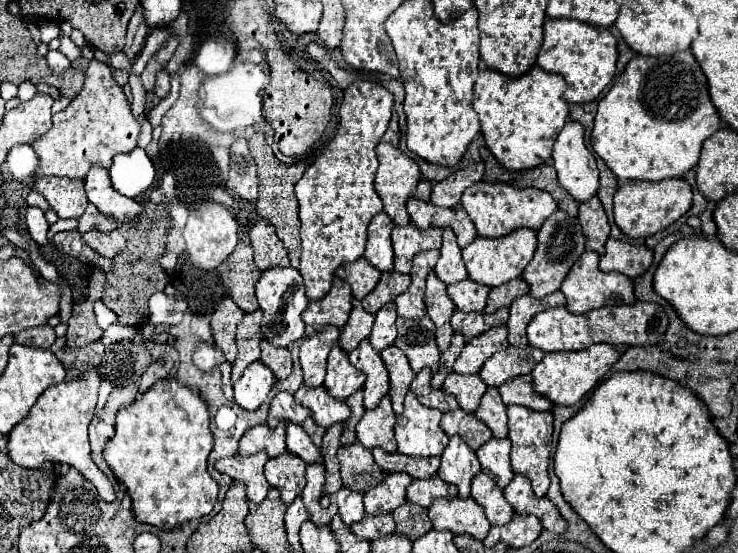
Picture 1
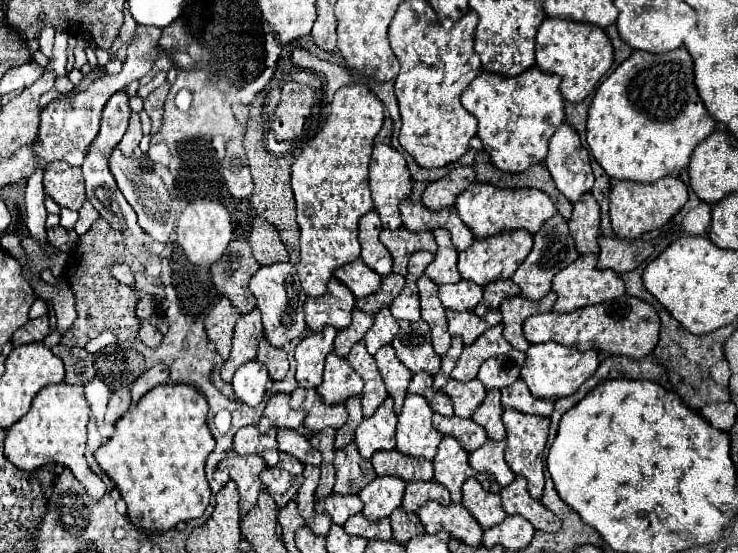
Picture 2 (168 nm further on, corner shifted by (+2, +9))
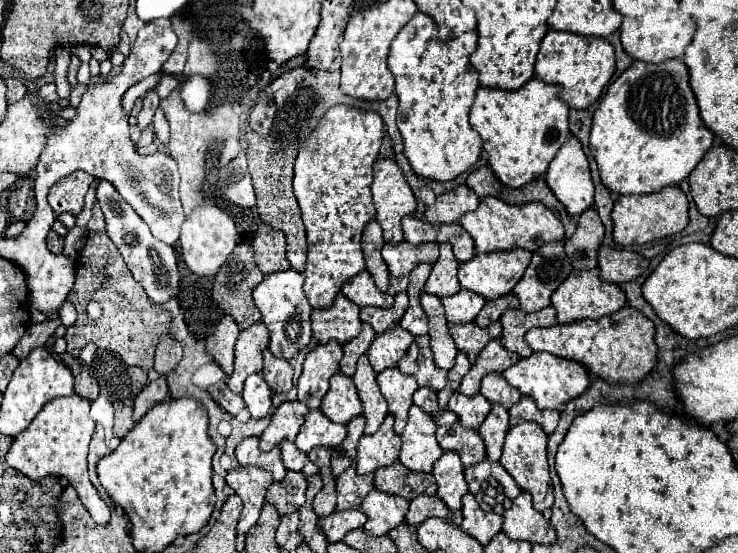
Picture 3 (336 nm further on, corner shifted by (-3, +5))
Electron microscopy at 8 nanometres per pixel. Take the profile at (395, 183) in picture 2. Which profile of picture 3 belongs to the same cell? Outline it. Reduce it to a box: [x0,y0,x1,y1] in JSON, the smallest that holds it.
[371,160,415,244]

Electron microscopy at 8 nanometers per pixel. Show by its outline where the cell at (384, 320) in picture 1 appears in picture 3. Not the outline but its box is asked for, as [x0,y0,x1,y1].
[367,326,413,374]

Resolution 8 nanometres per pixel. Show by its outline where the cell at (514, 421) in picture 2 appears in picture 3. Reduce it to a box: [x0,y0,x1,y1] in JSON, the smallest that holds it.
[499,422,553,512]

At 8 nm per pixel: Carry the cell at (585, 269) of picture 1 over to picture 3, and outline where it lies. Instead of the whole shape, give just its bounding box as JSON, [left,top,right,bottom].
[551,270,627,324]

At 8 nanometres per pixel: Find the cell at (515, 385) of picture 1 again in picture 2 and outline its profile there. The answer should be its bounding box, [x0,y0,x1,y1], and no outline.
[502,380,554,418]

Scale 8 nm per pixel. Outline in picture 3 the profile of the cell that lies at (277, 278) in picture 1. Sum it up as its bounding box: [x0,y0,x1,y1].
[253,270,311,358]

